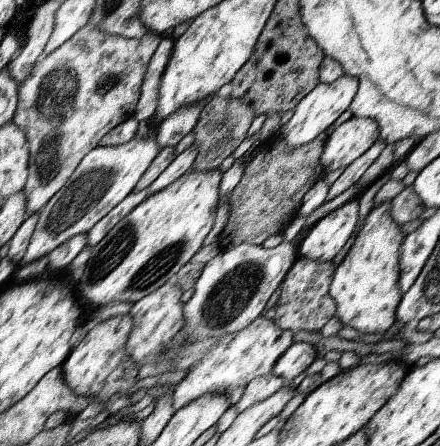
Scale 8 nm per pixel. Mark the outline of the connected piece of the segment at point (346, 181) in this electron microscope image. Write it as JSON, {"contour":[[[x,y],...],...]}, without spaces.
{"contour":[[[378,139],[376,143],[355,159],[348,167],[346,167],[343,174],[334,181],[334,183],[329,187],[328,195],[326,196],[326,201],[330,201],[334,199],[334,197],[338,197],[340,193],[344,193],[346,189],[348,189],[351,185],[354,185],[359,181],[359,179],[366,173],[366,170],[376,159],[378,159],[378,155],[382,153],[382,150],[386,147],[386,144]]]}

